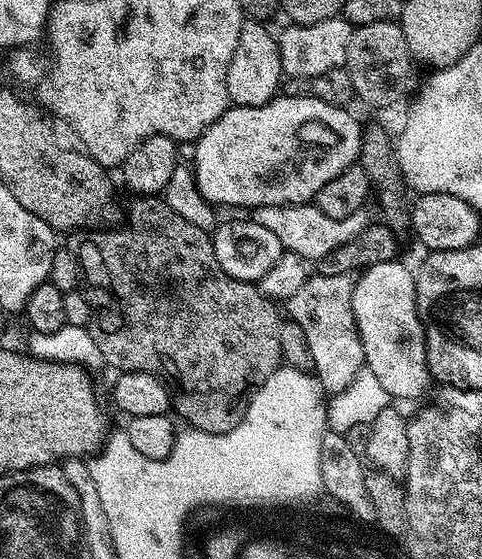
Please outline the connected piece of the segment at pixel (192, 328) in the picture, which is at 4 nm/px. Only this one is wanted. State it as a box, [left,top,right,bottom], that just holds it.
[77,196,284,434]

